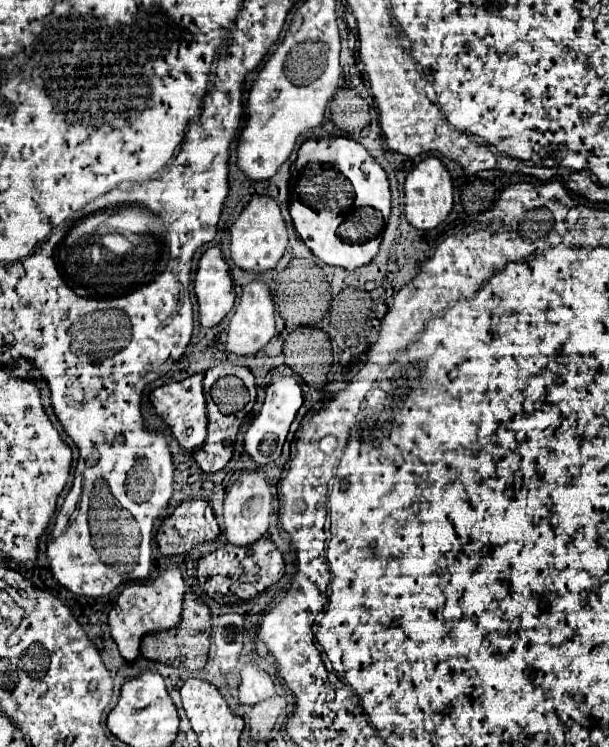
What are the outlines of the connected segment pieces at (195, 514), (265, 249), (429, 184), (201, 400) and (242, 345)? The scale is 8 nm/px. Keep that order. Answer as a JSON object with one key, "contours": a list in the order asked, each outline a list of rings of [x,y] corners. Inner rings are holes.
{"contours":[[[[185,501],[171,517],[167,517],[157,531],[157,545],[161,555],[187,555],[199,543],[215,541],[219,537],[217,519],[207,501]]],[[[255,197],[237,221],[231,225],[231,259],[233,263],[249,273],[261,275],[275,269],[277,261],[283,257],[287,247],[287,227],[281,217],[279,205],[271,197]]],[[[437,157],[423,159],[405,181],[405,217],[415,229],[435,229],[439,223],[445,221],[453,207],[453,183],[451,175],[445,169],[445,165]]],[[[197,373],[185,381],[171,383],[157,387],[151,393],[151,405],[155,407],[157,415],[165,421],[167,429],[173,433],[173,437],[179,441],[179,445],[187,451],[197,451],[197,447],[203,447],[207,437],[207,409],[205,409],[205,397],[203,397],[203,373]]],[[[251,281],[241,295],[241,303],[237,305],[229,329],[227,329],[227,351],[235,355],[255,355],[275,337],[275,303],[269,293],[269,287],[261,281]]]]}

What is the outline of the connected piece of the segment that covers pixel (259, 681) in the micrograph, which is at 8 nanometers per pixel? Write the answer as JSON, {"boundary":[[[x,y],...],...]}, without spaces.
{"boundary":[[[247,663],[241,669],[241,685],[239,685],[239,703],[245,707],[253,707],[275,695],[275,685],[271,677],[261,671],[257,665]]]}

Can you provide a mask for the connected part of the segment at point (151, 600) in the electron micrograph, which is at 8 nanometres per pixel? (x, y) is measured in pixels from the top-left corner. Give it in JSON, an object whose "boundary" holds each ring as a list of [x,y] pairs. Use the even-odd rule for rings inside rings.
{"boundary":[[[169,565],[169,569],[153,583],[129,583],[121,591],[117,603],[109,611],[111,637],[119,647],[119,653],[127,663],[133,663],[139,657],[141,639],[149,633],[161,633],[179,625],[181,601],[185,595],[185,581],[181,577],[179,565]]]}

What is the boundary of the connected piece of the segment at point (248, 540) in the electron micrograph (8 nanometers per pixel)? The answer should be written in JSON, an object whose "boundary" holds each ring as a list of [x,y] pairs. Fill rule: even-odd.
{"boundary":[[[257,471],[243,473],[241,479],[225,495],[223,527],[225,527],[227,543],[233,543],[237,547],[249,547],[249,545],[257,543],[269,527],[271,507],[273,507],[273,497],[271,497],[271,487],[269,487],[265,475],[257,473]]]}

